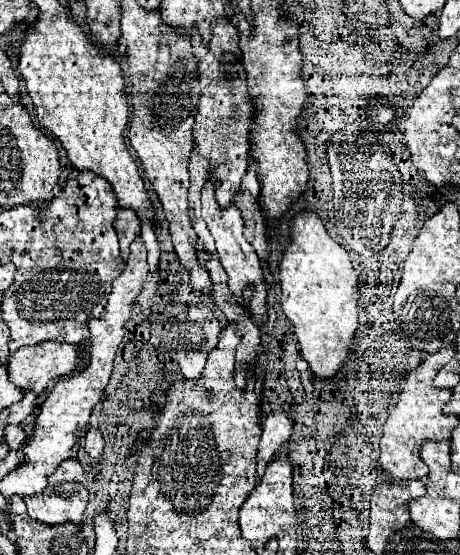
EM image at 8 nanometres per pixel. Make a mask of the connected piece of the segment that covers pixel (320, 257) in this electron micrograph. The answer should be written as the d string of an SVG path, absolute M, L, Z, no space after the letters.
M301 212L291 222L293 244L287 246L281 270L281 308L293 322L299 350L311 372L331 380L343 366L359 326L359 276L349 252L337 244L317 214Z

